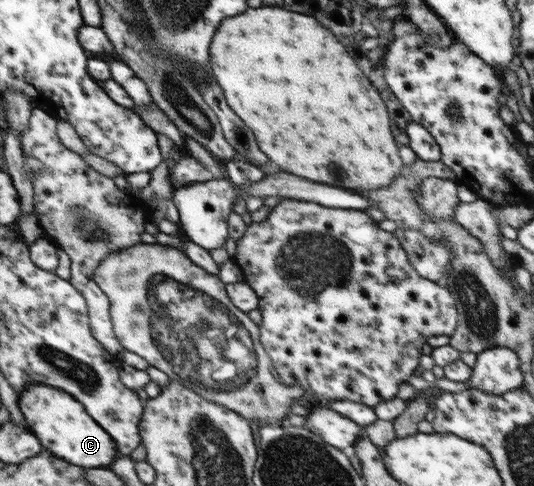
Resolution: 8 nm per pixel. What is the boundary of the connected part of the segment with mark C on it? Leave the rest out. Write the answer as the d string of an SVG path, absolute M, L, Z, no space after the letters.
M31 383L21 394L21 405L32 432L53 454L89 469L109 469L119 459L117 440L99 424L98 419L91 416L83 402L66 390L47 383Z

